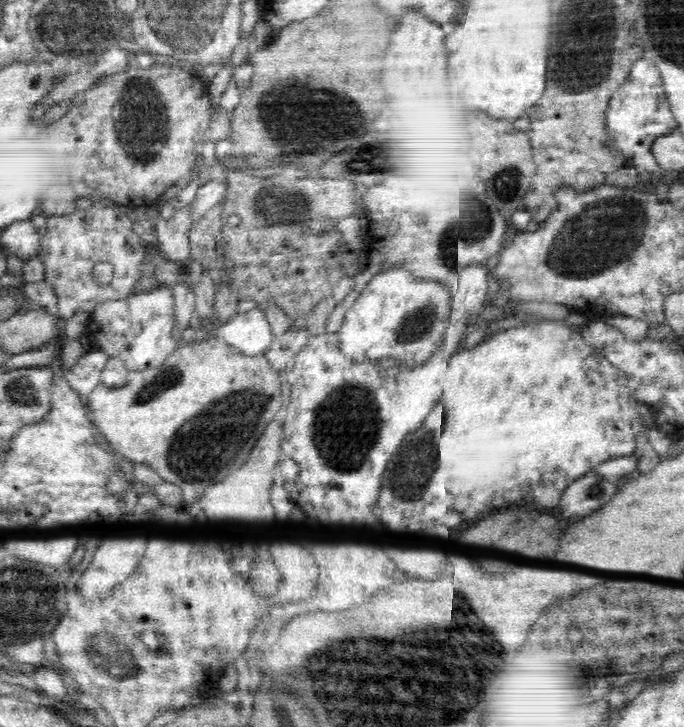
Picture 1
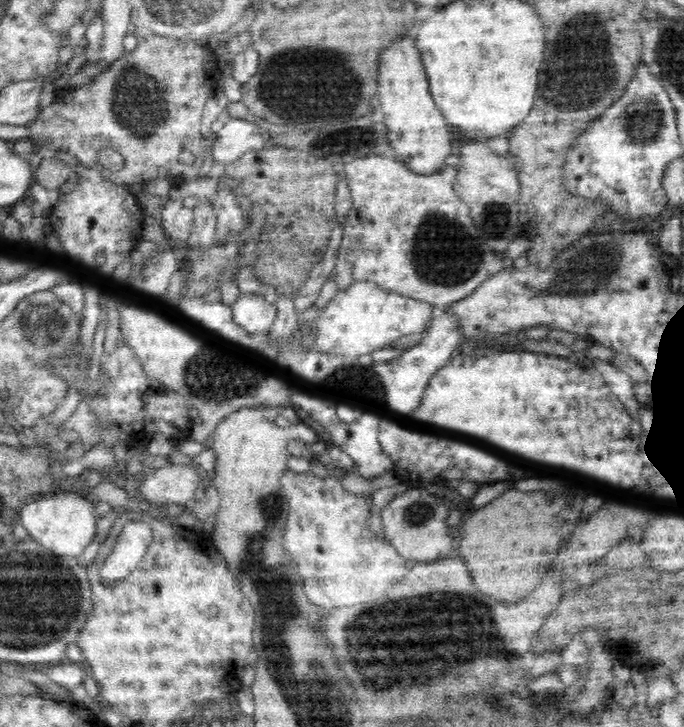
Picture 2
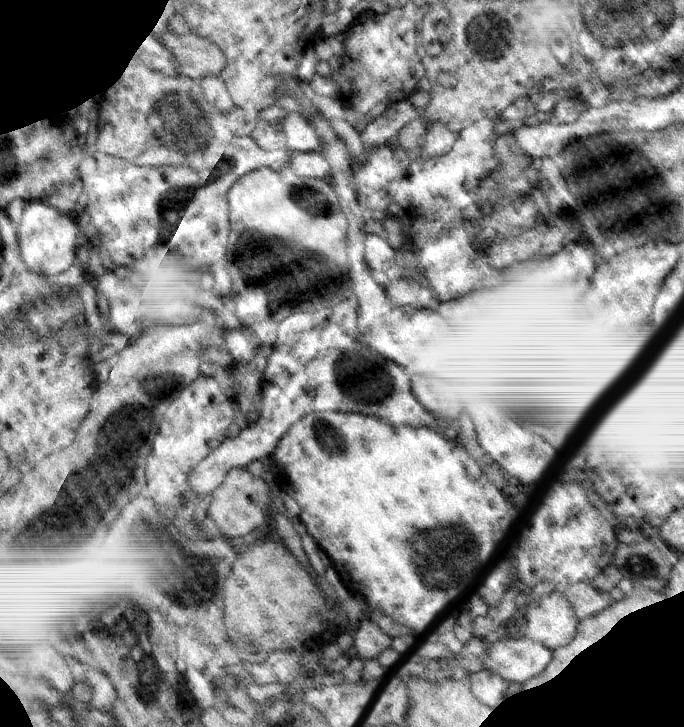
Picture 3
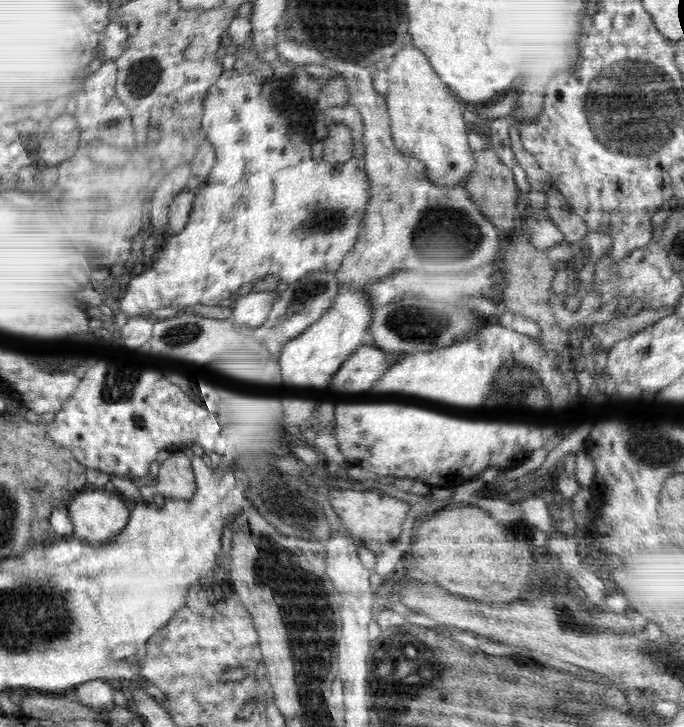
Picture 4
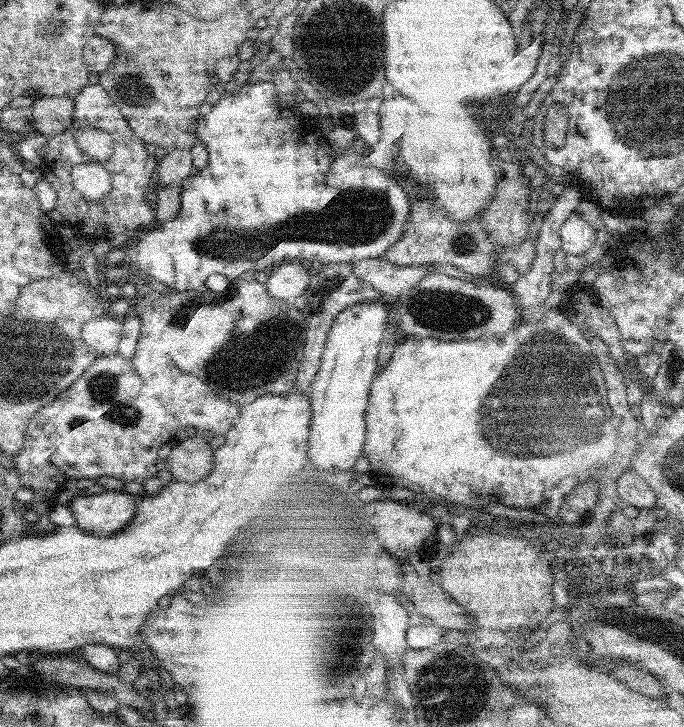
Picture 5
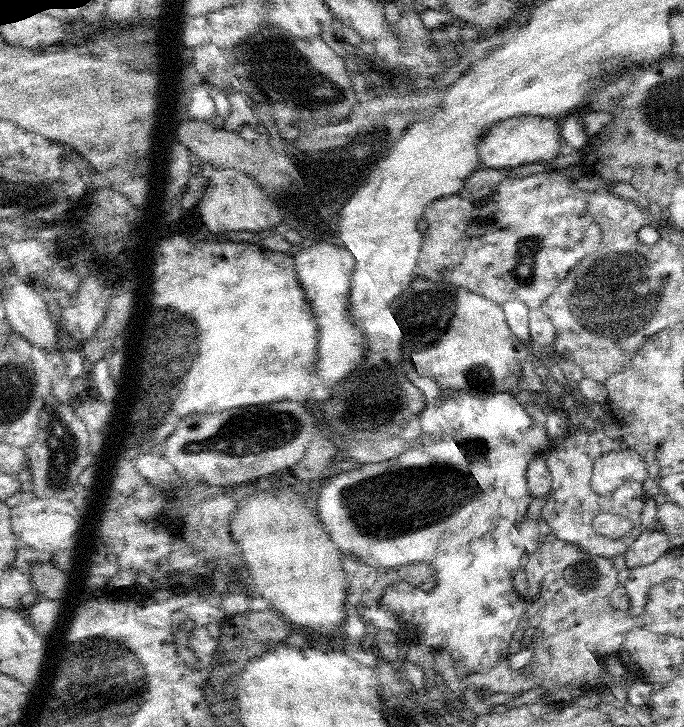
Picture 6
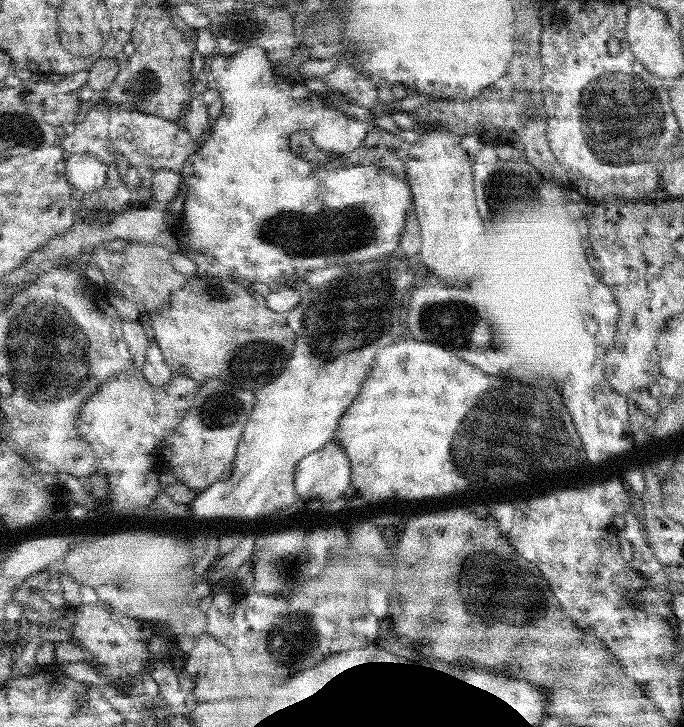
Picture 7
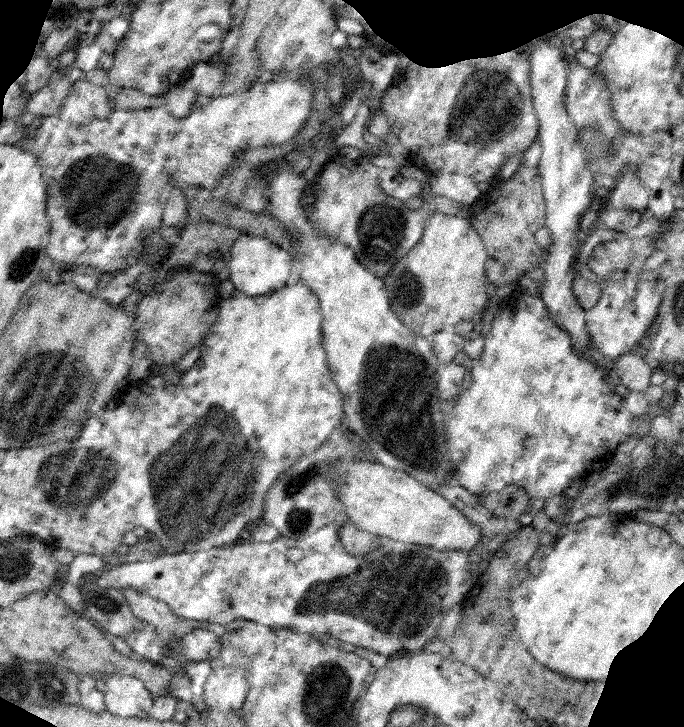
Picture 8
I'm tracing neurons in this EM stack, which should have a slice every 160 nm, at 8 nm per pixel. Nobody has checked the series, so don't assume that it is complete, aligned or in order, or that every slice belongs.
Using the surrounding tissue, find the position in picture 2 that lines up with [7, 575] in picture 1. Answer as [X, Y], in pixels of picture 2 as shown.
[14, 574]

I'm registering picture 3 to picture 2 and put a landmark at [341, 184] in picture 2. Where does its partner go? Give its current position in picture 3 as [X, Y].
[532, 255]

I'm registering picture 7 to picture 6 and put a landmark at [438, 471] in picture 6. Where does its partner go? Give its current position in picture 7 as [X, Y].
[293, 257]

